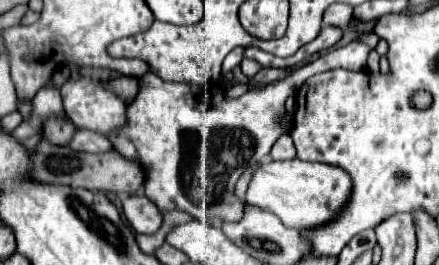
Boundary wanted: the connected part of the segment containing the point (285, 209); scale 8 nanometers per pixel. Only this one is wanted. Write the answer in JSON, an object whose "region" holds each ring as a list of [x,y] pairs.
{"region":[[[281,160],[263,162],[251,176],[245,202],[273,212],[285,226],[295,230],[307,230],[329,222],[337,210],[347,202],[351,192],[349,174],[337,166],[303,162],[303,160]]]}

